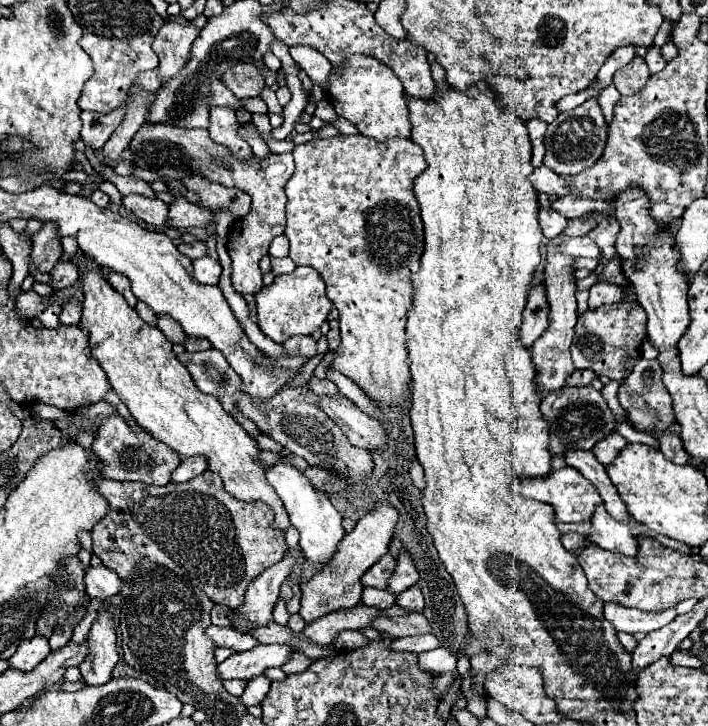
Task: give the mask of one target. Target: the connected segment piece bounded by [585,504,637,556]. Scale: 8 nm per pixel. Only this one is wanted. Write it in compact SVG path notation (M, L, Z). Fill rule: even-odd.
M597 506L591 518L591 528L585 534L585 538L593 544L597 544L603 550L609 552L619 552L625 556L635 556L637 554L637 542L623 522L613 522L609 514L605 514L605 506Z

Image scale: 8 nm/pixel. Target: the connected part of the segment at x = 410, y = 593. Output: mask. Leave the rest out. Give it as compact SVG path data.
M411 586L397 596L397 604L407 610L423 610L423 594L419 586Z

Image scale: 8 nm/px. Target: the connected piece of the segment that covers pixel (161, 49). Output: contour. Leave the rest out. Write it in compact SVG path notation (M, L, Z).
M165 22L153 42L153 50L159 56L159 78L165 84L173 78L189 60L193 40L199 36L199 28L193 22Z

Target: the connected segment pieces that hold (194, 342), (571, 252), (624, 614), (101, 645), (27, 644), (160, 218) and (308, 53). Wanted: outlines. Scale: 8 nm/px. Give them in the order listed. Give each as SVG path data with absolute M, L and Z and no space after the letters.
M187 336L187 340L185 340L185 348L187 348L189 352L199 352L199 350L207 350L207 348L211 348L211 342L205 340L205 338Z
M563 236L561 238L561 244L559 244L559 250L567 256L585 256L585 258L599 258L601 256L601 250L597 248L597 244L583 236L583 238L567 238Z
M607 602L603 606L603 616L609 620L617 632L637 634L637 632L653 632L677 618L677 610L665 610L665 612L641 612L637 608L627 608L619 602Z
M101 608L93 628L89 632L89 656L79 666L85 684L99 686L111 680L113 666L117 664L117 648L115 648L115 630L113 618L107 608Z
M33 636L33 638L19 644L17 652L9 658L9 664L17 670L27 672L27 670L33 670L41 660L45 660L49 652L51 652L51 648L49 648L47 638Z
M127 194L121 198L121 202L131 214L145 220L147 224L163 228L167 222L169 206L159 198L135 198L135 194Z
M301 44L301 46L291 46L289 54L309 74L309 78L313 80L313 84L319 84L323 88L327 86L331 64L329 64L329 60L321 52L317 52L315 48L309 48L309 46Z

